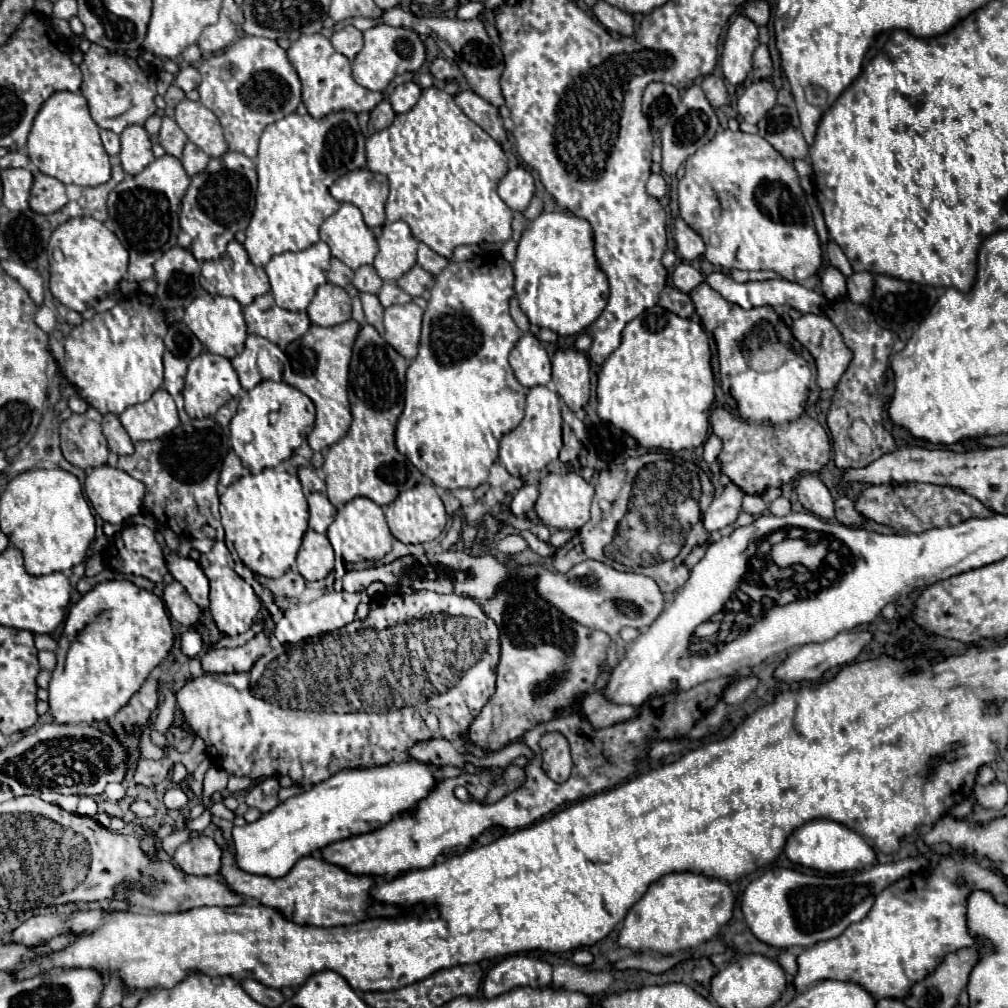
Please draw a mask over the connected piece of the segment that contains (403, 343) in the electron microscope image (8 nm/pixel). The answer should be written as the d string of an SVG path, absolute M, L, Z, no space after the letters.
M416 303L392 305L384 311L386 341L406 359L414 359L420 341L422 309Z

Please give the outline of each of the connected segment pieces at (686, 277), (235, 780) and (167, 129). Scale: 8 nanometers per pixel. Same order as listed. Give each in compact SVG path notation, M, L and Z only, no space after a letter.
M680 263L674 267L674 273L672 273L672 283L674 287L682 289L684 293L690 293L696 285L700 285L704 281L702 273L698 269L694 269L692 265L688 263Z
M230 775L230 781L228 781L228 791L236 793L236 791L242 791L242 789L248 789L252 785L250 777L234 777Z
M162 117L162 127L160 127L158 139L160 139L160 145L164 147L164 151L166 151L168 155L174 155L174 157L180 159L182 147L184 147L184 143L186 143L188 137L186 137L184 131L176 125L174 119Z

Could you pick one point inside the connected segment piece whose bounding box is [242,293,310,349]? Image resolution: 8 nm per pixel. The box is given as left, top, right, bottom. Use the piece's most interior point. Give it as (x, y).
(263, 317)

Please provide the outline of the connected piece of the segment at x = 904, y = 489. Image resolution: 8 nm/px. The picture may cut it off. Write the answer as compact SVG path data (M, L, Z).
M910 483L910 485L872 485L856 499L856 509L862 517L872 519L880 525L892 527L896 533L922 533L932 527L958 525L972 517L990 517L992 511L984 507L978 499L966 495L962 489L928 485L928 483Z

